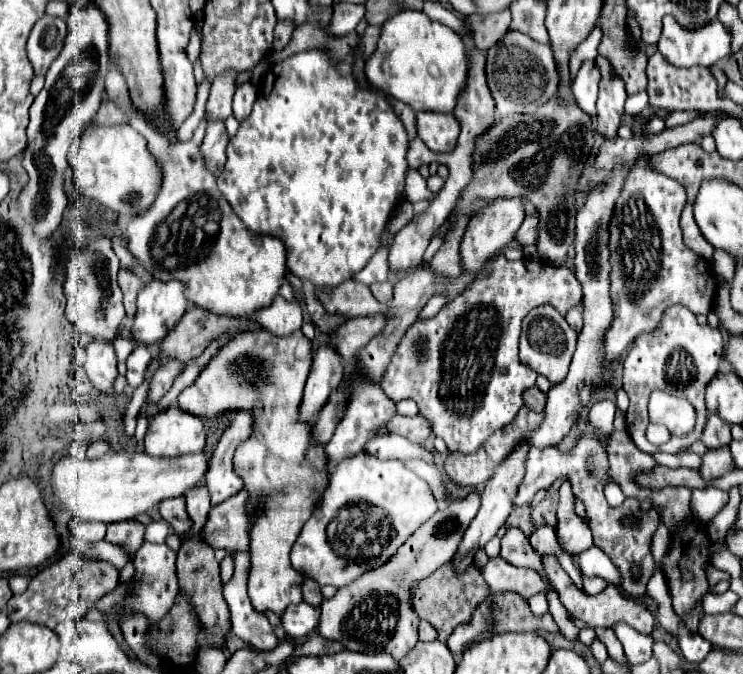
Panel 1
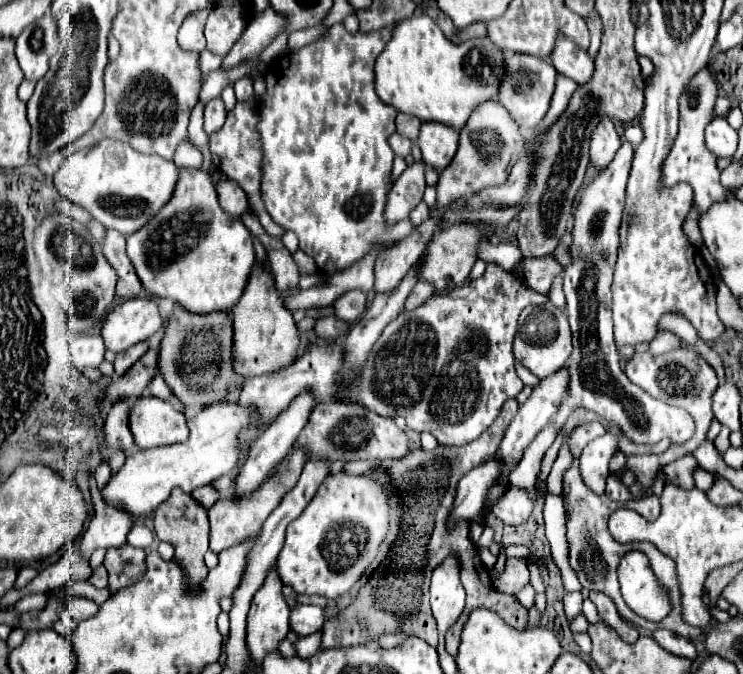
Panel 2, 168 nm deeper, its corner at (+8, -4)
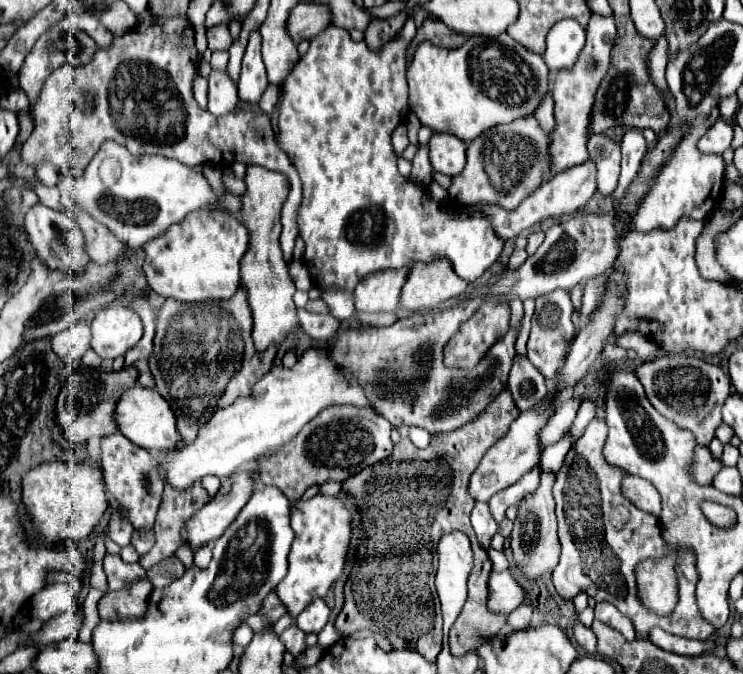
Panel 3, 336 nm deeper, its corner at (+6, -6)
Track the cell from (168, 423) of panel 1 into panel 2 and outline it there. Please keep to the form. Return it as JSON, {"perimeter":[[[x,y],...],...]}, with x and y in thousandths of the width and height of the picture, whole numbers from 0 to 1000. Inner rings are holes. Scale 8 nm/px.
{"perimeter":[[[191,588],[178,602],[175,638],[191,668],[240,659],[256,647],[248,614],[207,588]]]}

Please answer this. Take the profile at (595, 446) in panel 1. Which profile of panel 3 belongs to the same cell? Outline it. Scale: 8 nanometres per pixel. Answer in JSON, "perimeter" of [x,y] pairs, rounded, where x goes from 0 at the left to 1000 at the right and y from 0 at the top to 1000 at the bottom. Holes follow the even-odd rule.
{"perimeter":[[[799,620],[791,635],[786,638],[786,644],[773,656],[770,668],[762,674],[759,682],[759,694],[754,694],[754,700],[748,703],[748,715],[746,715],[746,742],[748,742],[748,769],[751,769],[751,798],[754,798],[754,810],[756,810],[756,825],[751,840],[743,849],[743,866],[751,878],[751,884],[756,884],[759,890],[773,890],[781,878],[797,872],[808,872],[821,878],[821,896],[826,896],[840,914],[851,917],[853,932],[859,941],[869,944],[880,929],[910,941],[910,944],[921,944],[921,947],[934,947],[934,950],[953,950],[964,932],[945,920],[945,911],[939,905],[937,896],[937,864],[939,864],[939,846],[937,846],[937,825],[931,816],[923,813],[910,813],[904,816],[896,801],[891,798],[888,789],[888,772],[867,757],[859,757],[845,739],[837,736],[834,718],[840,709],[840,697],[821,691],[810,674],[813,668],[813,656],[818,647],[818,632],[816,623],[805,623]],[[899,822],[907,822],[910,828],[910,864],[913,864],[913,893],[907,899],[907,905],[902,908],[902,914],[886,914],[878,905],[872,905],[861,887],[859,887],[859,869],[856,869],[856,840],[864,831],[891,831]]]}

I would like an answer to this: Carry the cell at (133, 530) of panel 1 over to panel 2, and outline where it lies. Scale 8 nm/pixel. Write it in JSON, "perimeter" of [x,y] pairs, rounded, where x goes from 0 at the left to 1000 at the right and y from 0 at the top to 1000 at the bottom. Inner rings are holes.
{"perimeter":[[[175,807],[162,813],[145,813],[140,840],[148,855],[148,864],[145,864],[148,878],[156,878],[178,864],[186,864],[186,858],[194,855],[194,828],[197,828],[197,819]]]}

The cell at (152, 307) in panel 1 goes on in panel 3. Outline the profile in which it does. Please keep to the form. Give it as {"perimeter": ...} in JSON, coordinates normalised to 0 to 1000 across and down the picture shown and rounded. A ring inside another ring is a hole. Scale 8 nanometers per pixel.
{"perimeter":[[[145,454],[135,460],[124,478],[124,519],[140,531],[153,534],[167,528],[191,501],[191,475],[170,454]]]}

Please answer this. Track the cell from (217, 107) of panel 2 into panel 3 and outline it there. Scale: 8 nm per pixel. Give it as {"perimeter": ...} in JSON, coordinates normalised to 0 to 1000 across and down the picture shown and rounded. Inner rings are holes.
{"perimeter":[[[285,101],[280,113],[280,163],[285,169],[307,169],[320,148],[320,131],[307,107]]]}

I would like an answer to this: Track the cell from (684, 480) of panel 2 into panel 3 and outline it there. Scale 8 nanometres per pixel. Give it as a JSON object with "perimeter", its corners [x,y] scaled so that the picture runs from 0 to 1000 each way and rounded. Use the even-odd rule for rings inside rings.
{"perimeter":[[[937,662],[934,674],[934,712],[939,718],[958,718],[961,706],[972,697],[972,685],[958,680],[953,662]]]}

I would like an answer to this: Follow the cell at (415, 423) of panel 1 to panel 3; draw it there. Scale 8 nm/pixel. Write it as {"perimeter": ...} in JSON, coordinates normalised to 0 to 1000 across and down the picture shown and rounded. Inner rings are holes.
{"perimeter":[[[439,605],[401,647],[363,677],[347,682],[350,712],[377,724],[390,745],[404,742],[415,721],[436,715],[463,715],[493,691],[517,682],[528,671],[528,629],[495,605]]]}

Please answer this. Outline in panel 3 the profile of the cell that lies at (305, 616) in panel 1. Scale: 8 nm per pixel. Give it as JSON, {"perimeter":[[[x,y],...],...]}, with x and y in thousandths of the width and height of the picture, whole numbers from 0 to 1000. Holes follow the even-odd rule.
{"perimeter":[[[425,887],[420,890],[398,917],[398,929],[406,935],[406,938],[431,938],[436,932],[436,926],[441,923],[441,914],[444,914],[444,902],[439,899],[439,893],[433,887]]]}

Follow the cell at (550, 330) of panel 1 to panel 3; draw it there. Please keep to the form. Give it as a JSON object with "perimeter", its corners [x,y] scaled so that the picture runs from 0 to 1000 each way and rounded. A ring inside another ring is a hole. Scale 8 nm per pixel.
{"perimeter":[[[746,430],[721,445],[721,463],[719,463],[713,504],[711,504],[711,534],[727,549],[727,555],[735,564],[746,564],[748,552],[759,540],[762,513],[764,513],[762,507],[773,499],[773,481],[767,475],[770,460],[773,457],[767,448],[767,433],[762,433],[762,430]]]}

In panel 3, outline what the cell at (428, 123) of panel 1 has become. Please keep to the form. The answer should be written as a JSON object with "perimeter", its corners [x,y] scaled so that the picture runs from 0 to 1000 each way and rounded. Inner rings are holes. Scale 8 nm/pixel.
{"perimeter":[[[584,196],[579,205],[581,249],[600,261],[616,261],[627,246],[627,214],[611,199]]]}

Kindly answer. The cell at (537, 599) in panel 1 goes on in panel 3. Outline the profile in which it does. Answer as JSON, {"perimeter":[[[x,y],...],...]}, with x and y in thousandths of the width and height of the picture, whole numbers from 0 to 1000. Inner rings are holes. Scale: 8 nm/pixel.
{"perimeter":[[[662,849],[657,861],[657,905],[684,914],[705,890],[703,869],[686,855],[686,849]]]}

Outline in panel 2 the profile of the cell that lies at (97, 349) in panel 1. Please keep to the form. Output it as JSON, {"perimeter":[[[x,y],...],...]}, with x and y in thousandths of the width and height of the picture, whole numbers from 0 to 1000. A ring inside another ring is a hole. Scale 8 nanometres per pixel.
{"perimeter":[[[105,496],[94,513],[94,525],[102,549],[132,546],[140,534],[140,507],[132,496]]]}

